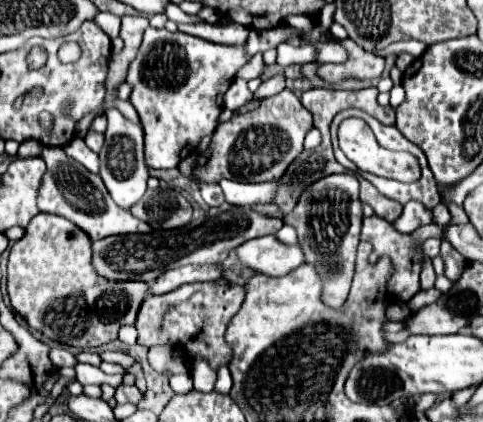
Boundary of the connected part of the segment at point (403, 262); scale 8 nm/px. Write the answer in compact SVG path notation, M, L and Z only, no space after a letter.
M373 215L373 217L365 217L363 219L363 229L361 229L361 239L369 241L373 245L373 249L377 249L377 257L389 257L393 261L393 273L387 281L387 291L401 299L401 301L409 301L417 291L419 291L419 273L421 273L421 257L417 257L417 245L421 245L425 239L429 237L441 237L441 227L439 225L423 225L421 229L417 229L413 235L401 235L397 233L391 223L387 223L385 219Z

